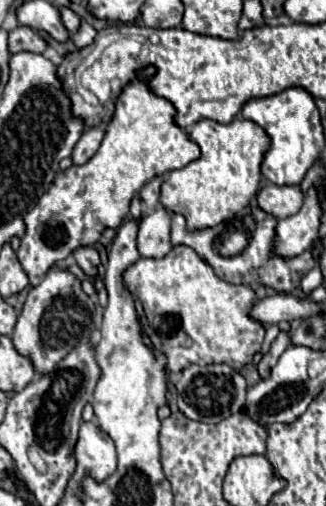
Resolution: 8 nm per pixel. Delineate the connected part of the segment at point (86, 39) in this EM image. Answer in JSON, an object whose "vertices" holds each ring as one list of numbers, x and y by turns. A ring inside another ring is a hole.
{"vertices":[[81,23,81,29,79,29,79,33,75,33,73,37,71,37,71,41,75,43,75,49,83,49,83,47,87,47,87,45,91,45,93,43,93,39,95,39,95,35,97,35,97,31,89,25,89,23]]}

